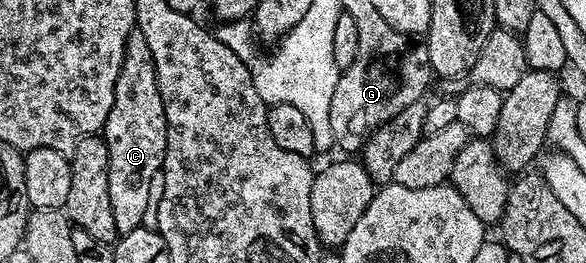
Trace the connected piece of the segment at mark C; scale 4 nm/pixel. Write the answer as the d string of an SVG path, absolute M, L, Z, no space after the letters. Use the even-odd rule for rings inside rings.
M133 29L126 41L122 69L114 85L114 105L102 132L102 138L108 144L110 205L117 236L142 227L142 217L149 204L150 181L164 165L167 136L166 113L156 84L154 56L150 53L150 45L146 45L146 37Z

